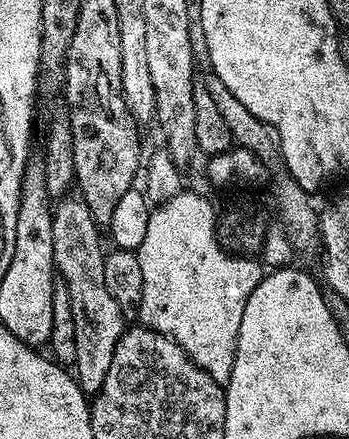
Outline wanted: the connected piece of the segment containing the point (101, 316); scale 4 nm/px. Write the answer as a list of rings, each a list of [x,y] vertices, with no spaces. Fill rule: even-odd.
[[[63,196],[52,209],[52,255],[60,284],[68,291],[72,307],[76,335],[76,355],[72,365],[78,368],[76,380],[83,393],[93,395],[102,386],[111,363],[112,351],[124,331],[124,309],[108,295],[108,287],[104,287],[104,248],[98,242],[99,226],[94,224],[94,217],[81,196],[70,196]]]

